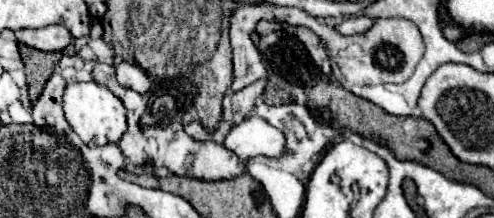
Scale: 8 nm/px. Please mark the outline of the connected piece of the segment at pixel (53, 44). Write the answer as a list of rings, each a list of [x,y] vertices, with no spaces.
[[[58,24],[38,30],[16,30],[16,38],[18,42],[42,52],[62,52],[72,42],[68,30]]]

